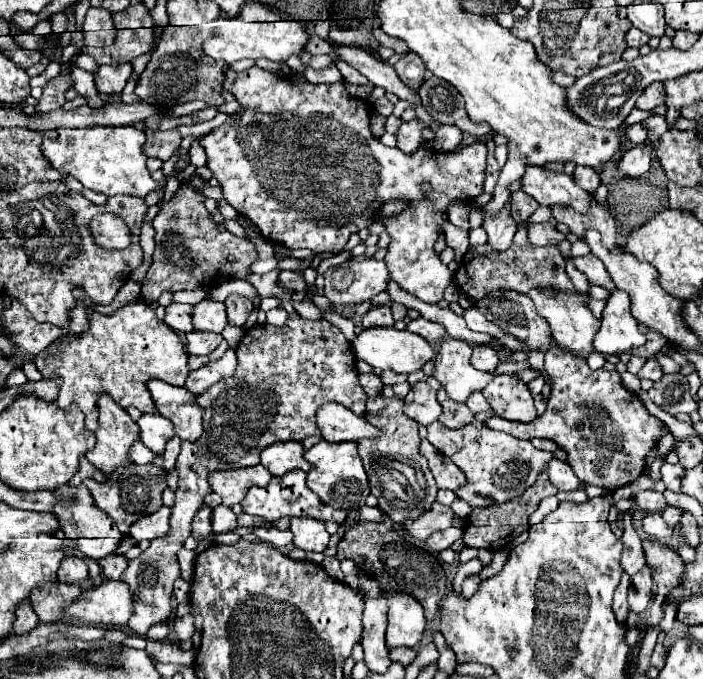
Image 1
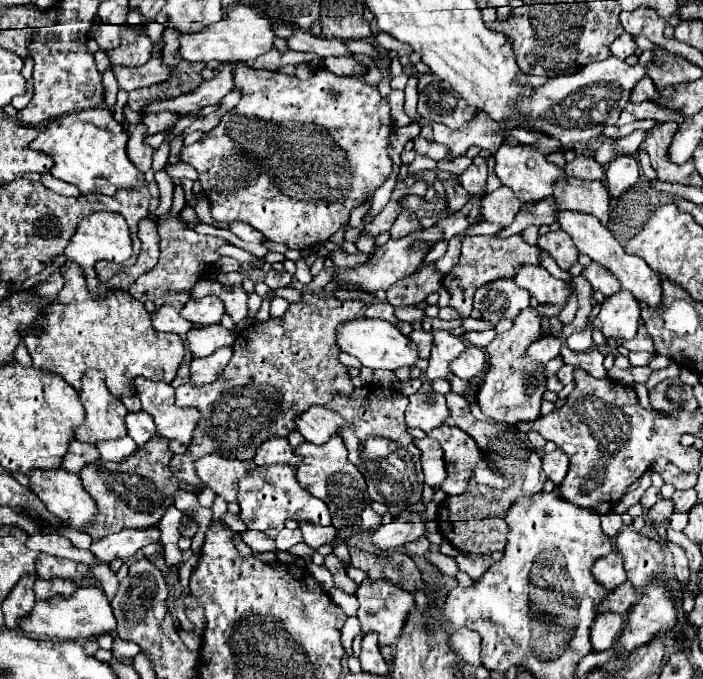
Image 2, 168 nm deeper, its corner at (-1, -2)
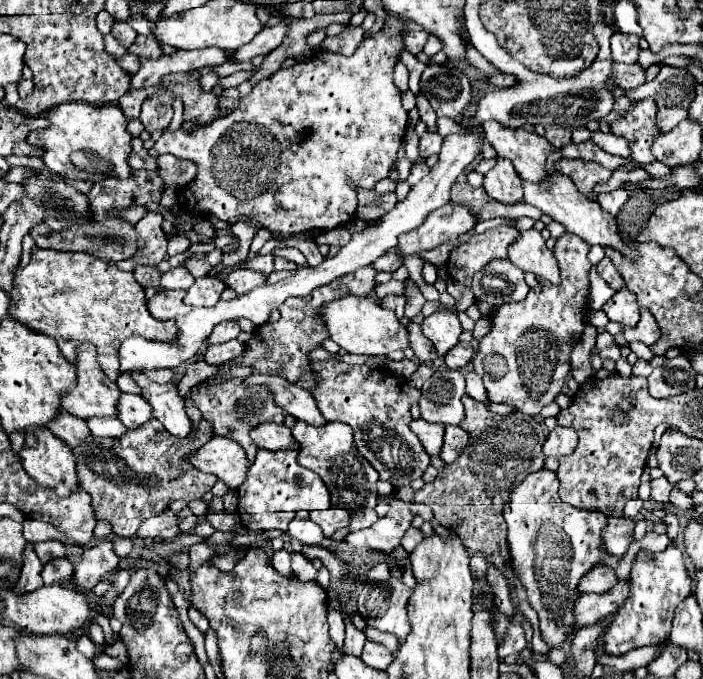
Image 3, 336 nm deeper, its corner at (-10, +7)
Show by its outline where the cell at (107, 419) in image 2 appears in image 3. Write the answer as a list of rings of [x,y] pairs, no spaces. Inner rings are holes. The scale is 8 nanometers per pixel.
[[[82,344],[78,348],[76,372],[78,384],[62,398],[62,408],[82,420],[92,416],[116,418],[116,400],[122,392],[116,382],[104,376],[104,370],[96,360],[96,348],[92,344]]]

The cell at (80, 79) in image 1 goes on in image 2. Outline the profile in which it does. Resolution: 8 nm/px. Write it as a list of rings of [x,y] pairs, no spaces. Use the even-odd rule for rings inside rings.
[[[97,107],[49,121],[45,131],[41,131],[37,139],[29,143],[29,147],[47,153],[53,159],[53,167],[49,173],[55,179],[75,185],[83,195],[113,195],[119,189],[139,189],[147,185],[143,173],[139,173],[139,169],[135,169],[131,161],[127,161],[127,139],[127,131],[123,131],[123,127],[113,119],[113,113],[107,107]]]

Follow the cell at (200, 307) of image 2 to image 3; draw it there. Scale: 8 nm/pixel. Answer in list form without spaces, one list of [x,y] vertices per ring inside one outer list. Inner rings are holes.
[[[204,276],[204,278],[196,278],[194,286],[188,288],[184,304],[188,306],[204,306],[210,308],[220,300],[220,294],[224,292],[226,284],[222,280],[216,280],[214,276]]]

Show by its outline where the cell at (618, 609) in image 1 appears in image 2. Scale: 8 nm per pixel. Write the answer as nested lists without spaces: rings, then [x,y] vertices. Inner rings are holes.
[[[613,613],[599,615],[589,629],[589,639],[591,639],[593,651],[599,653],[599,651],[611,649],[611,645],[615,643],[615,637],[619,637],[619,629],[623,629],[621,615],[613,615]]]

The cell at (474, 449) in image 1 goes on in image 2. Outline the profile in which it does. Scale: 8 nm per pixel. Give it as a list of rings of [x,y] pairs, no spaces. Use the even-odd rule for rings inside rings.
[[[441,425],[427,435],[431,435],[435,441],[439,441],[443,447],[443,453],[445,453],[443,459],[445,459],[447,479],[443,481],[441,489],[447,495],[465,493],[469,473],[479,463],[483,463],[483,455],[479,451],[479,447],[473,445],[473,441],[467,433],[463,433],[461,429],[449,427],[449,425]]]

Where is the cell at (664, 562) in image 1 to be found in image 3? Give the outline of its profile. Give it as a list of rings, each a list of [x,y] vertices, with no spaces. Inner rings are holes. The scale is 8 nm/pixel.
[[[610,516],[608,518],[608,526],[602,532],[606,552],[622,558],[628,552],[630,544],[632,544],[634,526],[636,526],[636,522],[632,518],[624,518],[624,516],[622,518],[614,518],[614,516]]]

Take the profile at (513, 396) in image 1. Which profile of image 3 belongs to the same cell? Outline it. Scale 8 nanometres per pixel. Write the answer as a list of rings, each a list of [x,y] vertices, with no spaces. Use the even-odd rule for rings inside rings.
[[[564,232],[554,248],[562,284],[552,286],[552,282],[540,280],[540,294],[530,290],[522,302],[510,302],[494,310],[492,330],[480,340],[478,354],[472,358],[474,370],[484,380],[492,402],[502,402],[534,416],[562,392],[570,372],[570,352],[584,332],[582,312],[588,304],[588,272],[592,268],[588,252],[590,246],[584,240]]]

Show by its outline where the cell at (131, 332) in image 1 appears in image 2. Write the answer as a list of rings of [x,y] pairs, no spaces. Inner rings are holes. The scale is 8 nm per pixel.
[[[67,261],[59,271],[65,285],[55,301],[43,307],[43,315],[37,319],[41,331],[27,329],[23,333],[23,343],[35,367],[61,375],[75,391],[79,391],[83,369],[101,369],[107,389],[115,397],[133,395],[133,379],[139,375],[151,381],[173,381],[185,355],[179,335],[155,331],[143,303],[135,301],[125,289],[111,289],[105,297],[91,297],[85,275],[75,261]]]

